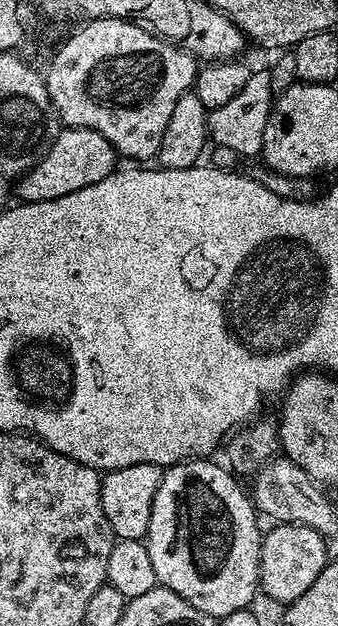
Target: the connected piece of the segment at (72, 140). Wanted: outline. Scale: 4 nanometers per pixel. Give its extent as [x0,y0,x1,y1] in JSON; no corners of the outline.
[17,127,120,203]

